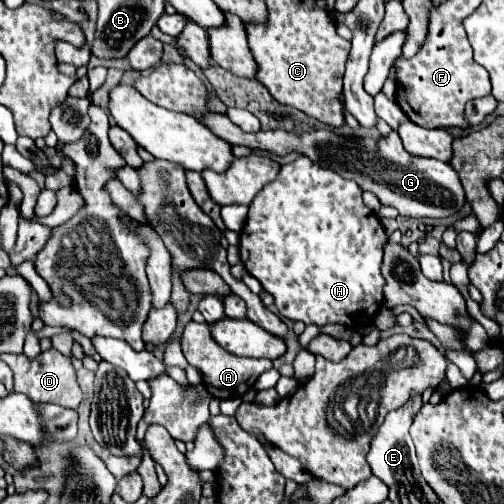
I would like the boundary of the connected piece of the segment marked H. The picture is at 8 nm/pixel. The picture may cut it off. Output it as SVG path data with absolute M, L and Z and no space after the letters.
M299 156L295 162L285 164L279 178L253 198L239 236L239 254L247 272L273 294L279 316L319 326L339 322L359 330L371 324L373 316L383 306L385 278L381 274L381 264L385 242L385 228L373 210L363 204L359 186L335 174L331 168L315 166L307 156Z

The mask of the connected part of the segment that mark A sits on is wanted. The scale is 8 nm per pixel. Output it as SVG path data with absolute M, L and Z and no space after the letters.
M189 322L183 330L181 336L181 348L183 348L183 356L187 358L187 362L195 368L199 368L199 372L203 374L203 384L207 386L209 394L213 398L241 398L247 390L251 390L257 382L257 378L267 372L269 368L273 368L271 360L253 360L253 358L239 358L229 354L225 348L221 348L211 332L209 332L209 324L207 322Z

